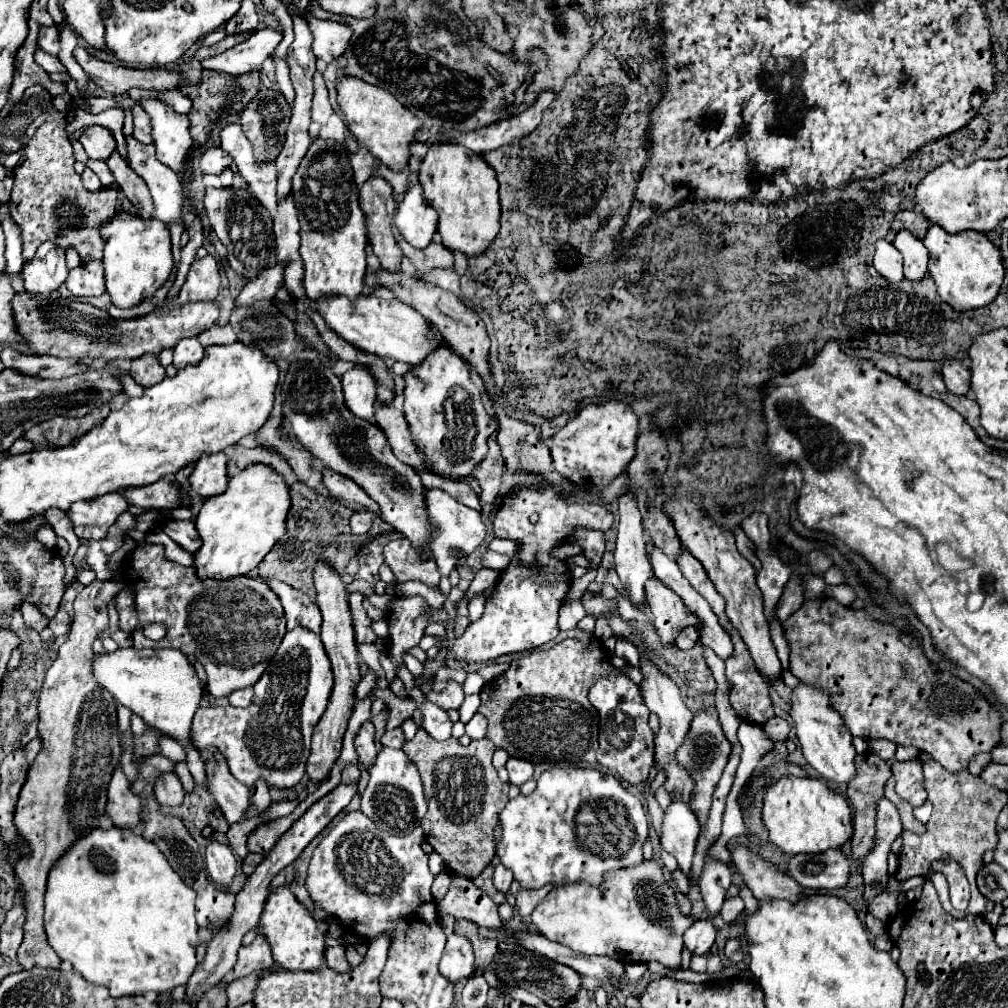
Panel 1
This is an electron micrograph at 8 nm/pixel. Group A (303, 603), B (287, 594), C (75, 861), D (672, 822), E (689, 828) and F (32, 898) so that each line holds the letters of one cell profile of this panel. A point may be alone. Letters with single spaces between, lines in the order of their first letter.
A B
C
D E
F

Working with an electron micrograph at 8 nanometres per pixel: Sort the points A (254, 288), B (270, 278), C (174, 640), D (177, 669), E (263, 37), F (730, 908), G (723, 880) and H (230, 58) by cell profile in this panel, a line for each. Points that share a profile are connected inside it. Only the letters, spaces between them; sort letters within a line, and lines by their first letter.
A B
C
D
E H
F
G

